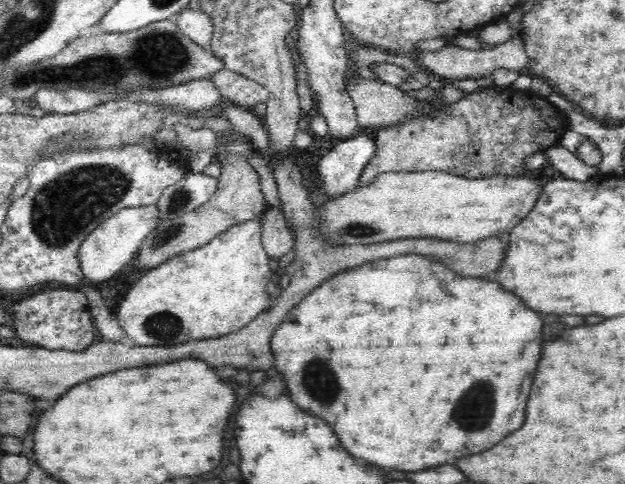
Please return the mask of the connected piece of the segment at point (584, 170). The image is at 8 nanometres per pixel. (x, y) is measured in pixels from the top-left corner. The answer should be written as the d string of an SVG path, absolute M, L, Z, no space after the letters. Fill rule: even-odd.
M566 141L546 148L544 154L546 159L550 160L553 167L558 170L558 173L570 180L587 182L601 173L600 168L589 166L577 158Z

